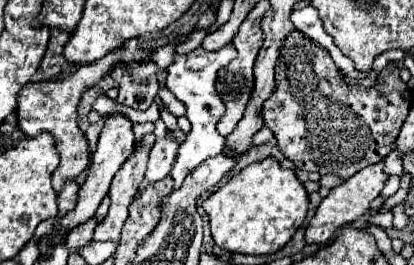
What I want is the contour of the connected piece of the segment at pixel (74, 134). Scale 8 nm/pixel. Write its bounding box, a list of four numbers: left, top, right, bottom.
[16,49,152,193]

